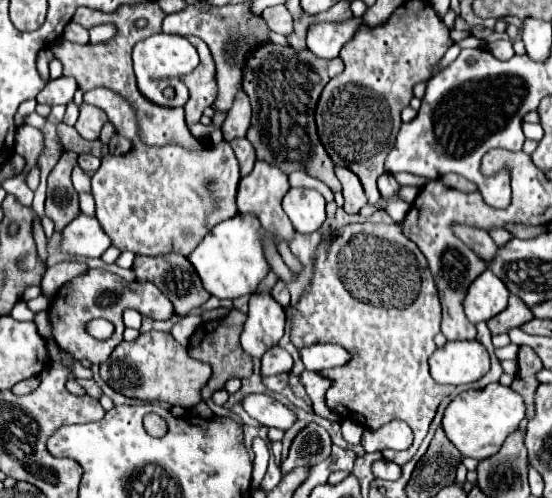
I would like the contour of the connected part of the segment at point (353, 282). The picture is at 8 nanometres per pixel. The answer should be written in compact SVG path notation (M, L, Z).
M347 224L323 238L315 250L313 258L313 276L311 282L303 288L303 296L293 306L285 308L287 318L291 320L291 342L293 344L339 344L353 358L347 366L331 368L321 372L333 382L341 384L341 392L327 392L327 406L339 414L341 420L357 422L369 430L377 430L391 420L403 420L415 432L415 440L409 450L395 452L383 450L387 460L403 466L409 462L419 444L423 442L429 424L437 412L437 406L445 396L449 396L453 386L439 386L429 376L429 358L435 352L435 334L441 330L441 304L437 286L427 268L427 260L407 236L403 236L399 224Z

